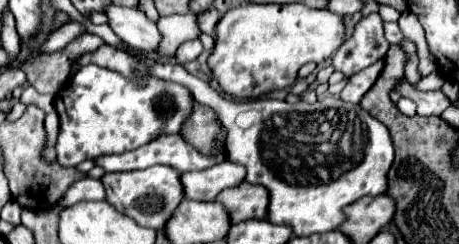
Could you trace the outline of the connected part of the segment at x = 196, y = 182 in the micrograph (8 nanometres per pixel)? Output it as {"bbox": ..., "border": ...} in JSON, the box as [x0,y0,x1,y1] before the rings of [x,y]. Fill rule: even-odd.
{"bbox":[181,160,245,200],"border":[[[223,160],[213,168],[201,172],[187,172],[181,176],[185,198],[189,200],[215,200],[217,194],[225,188],[237,186],[245,180],[245,168],[241,164]]]}

